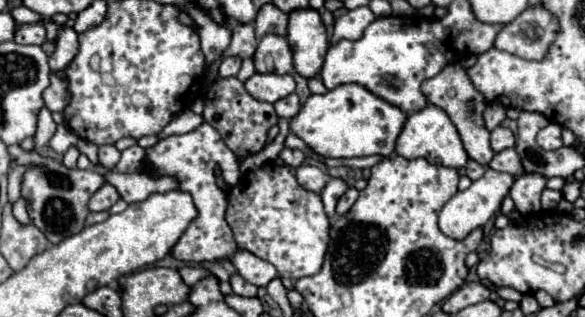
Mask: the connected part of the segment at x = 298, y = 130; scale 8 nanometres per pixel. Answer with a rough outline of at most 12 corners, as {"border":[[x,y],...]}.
{"border":[[358,84],[310,94],[290,132],[322,158],[394,152],[406,114]]}

